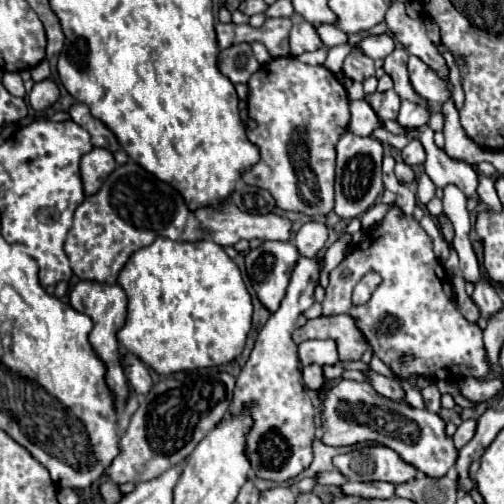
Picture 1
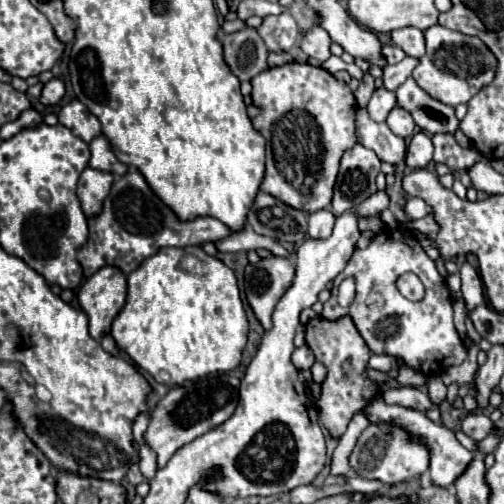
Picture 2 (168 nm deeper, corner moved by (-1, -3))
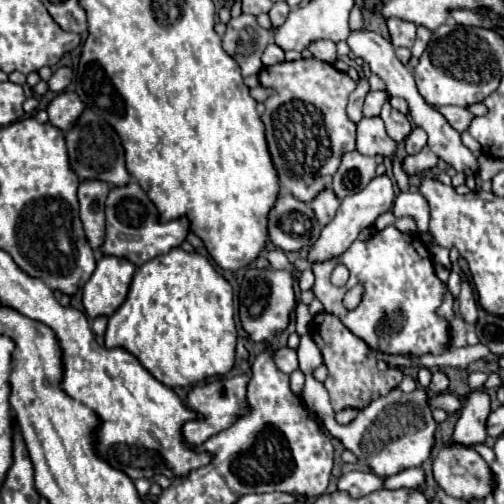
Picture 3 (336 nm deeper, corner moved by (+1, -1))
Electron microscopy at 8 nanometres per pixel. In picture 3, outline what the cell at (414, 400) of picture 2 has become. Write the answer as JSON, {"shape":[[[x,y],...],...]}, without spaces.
{"shape":[[[438,394],[438,396],[432,396],[432,398],[428,398],[428,404],[432,408],[442,408],[448,414],[460,410],[460,402],[458,402],[458,398],[454,394]]]}

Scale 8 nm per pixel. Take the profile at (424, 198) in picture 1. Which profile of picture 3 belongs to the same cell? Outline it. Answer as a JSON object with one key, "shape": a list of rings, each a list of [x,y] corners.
{"shape":[[[400,192],[398,198],[394,200],[392,212],[396,216],[412,216],[418,224],[418,232],[428,232],[428,220],[430,220],[430,212],[428,212],[428,202],[424,200],[422,194],[418,192]]]}

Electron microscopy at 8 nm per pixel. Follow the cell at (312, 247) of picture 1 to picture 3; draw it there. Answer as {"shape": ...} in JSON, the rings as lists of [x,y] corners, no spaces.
{"shape":[[[330,188],[322,190],[322,192],[310,202],[310,208],[314,210],[314,214],[316,214],[320,226],[326,226],[328,222],[332,222],[332,218],[336,216],[338,206],[340,206],[340,202],[338,202],[338,198],[332,194]]]}

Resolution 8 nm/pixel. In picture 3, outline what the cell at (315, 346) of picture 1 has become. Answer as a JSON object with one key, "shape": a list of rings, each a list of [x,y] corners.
{"shape":[[[288,346],[276,350],[274,362],[276,362],[276,366],[278,366],[282,372],[292,374],[292,372],[298,368],[298,356],[296,356],[296,350],[292,350],[292,348],[288,348]]]}

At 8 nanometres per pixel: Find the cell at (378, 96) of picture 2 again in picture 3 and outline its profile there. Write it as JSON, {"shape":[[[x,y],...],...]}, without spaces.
{"shape":[[[384,90],[382,92],[368,92],[366,102],[364,102],[364,116],[378,116],[386,100],[388,100],[388,94]]]}

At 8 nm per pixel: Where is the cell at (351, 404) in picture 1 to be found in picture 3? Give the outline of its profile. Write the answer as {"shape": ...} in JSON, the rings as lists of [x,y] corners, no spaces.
{"shape":[[[442,444],[442,446],[436,446],[432,472],[434,472],[434,480],[438,482],[438,486],[446,494],[450,494],[454,498],[462,498],[462,500],[486,498],[492,492],[490,466],[480,458],[480,454],[472,446],[464,446],[464,444]]]}

